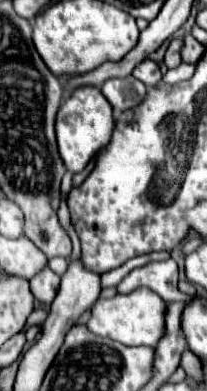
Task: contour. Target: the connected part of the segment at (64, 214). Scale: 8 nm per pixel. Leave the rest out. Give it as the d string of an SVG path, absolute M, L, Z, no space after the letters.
M66 200L61 201L60 206L57 210L57 215L62 227L65 229L71 239L73 250L70 259L72 261L75 261L80 258L81 244L78 235L71 224L70 212Z

